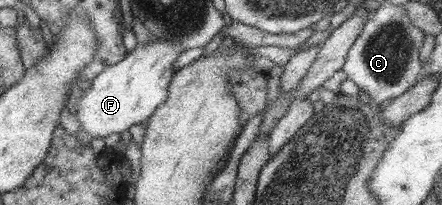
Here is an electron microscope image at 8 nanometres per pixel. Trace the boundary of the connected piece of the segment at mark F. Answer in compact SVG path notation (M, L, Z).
M151 37L149 44L136 44L119 62L105 67L91 79L91 85L77 100L75 117L81 130L93 138L104 138L112 132L121 134L133 124L145 122L165 101L173 76L172 62L181 51L179 44L167 40L159 42Z

